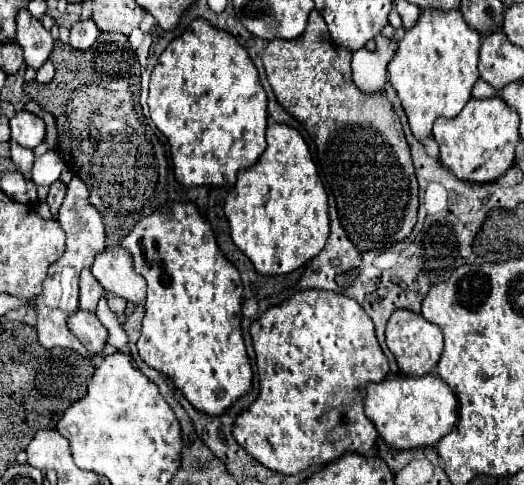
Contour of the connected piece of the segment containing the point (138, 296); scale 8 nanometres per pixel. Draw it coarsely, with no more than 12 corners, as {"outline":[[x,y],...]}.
{"outline":[[107,246],[91,272],[99,284],[135,306],[145,302],[145,280],[129,252]]}

